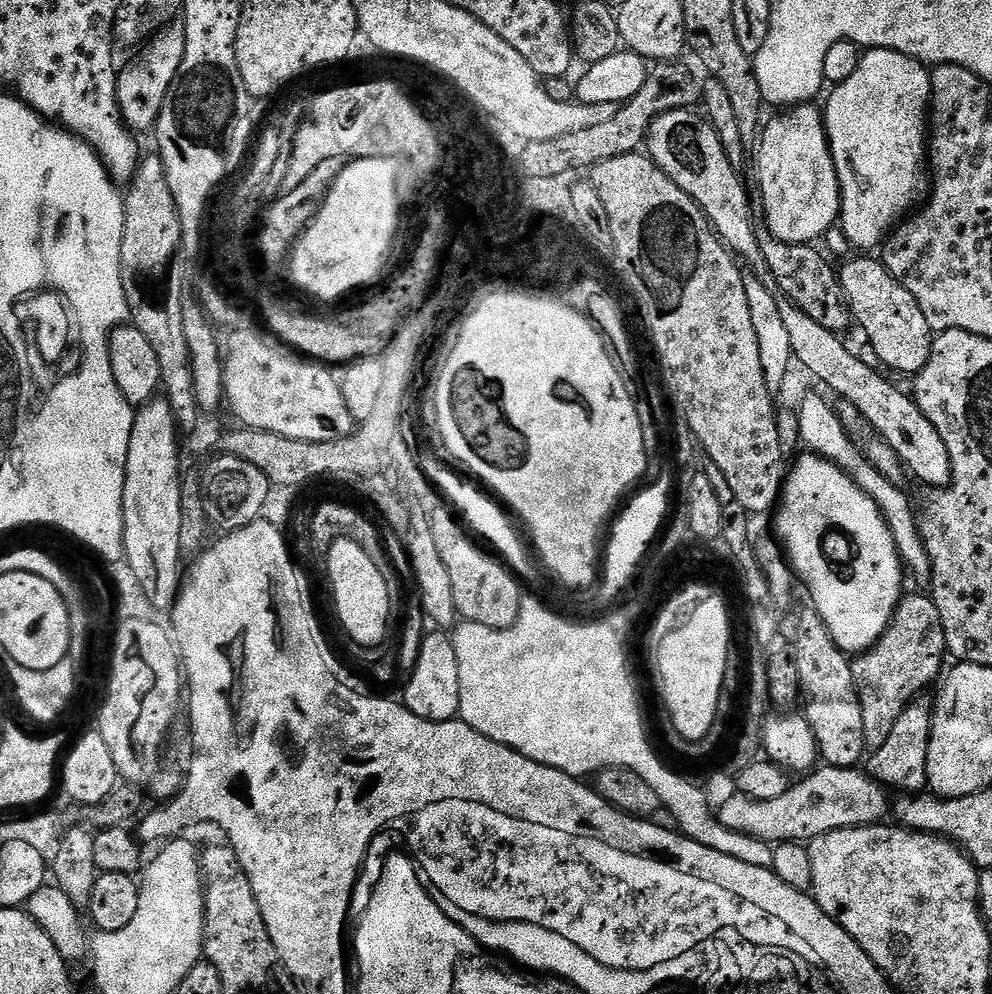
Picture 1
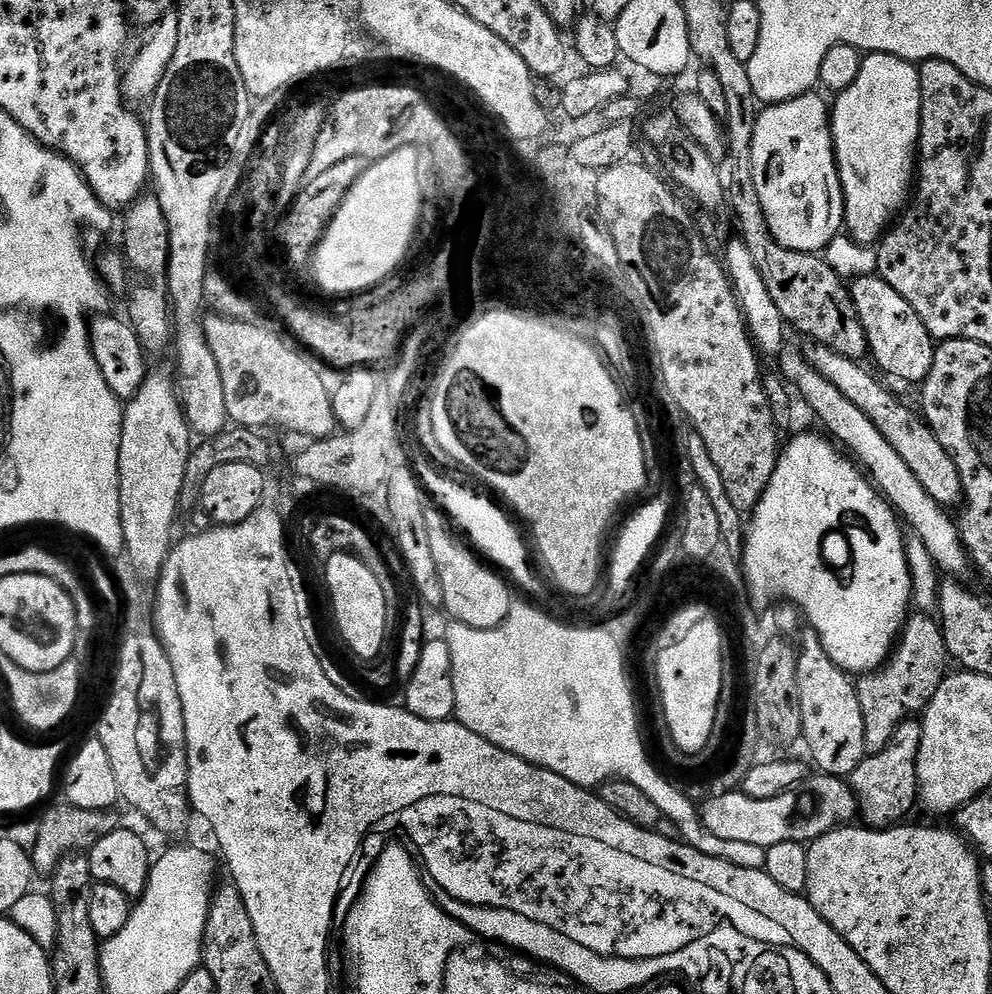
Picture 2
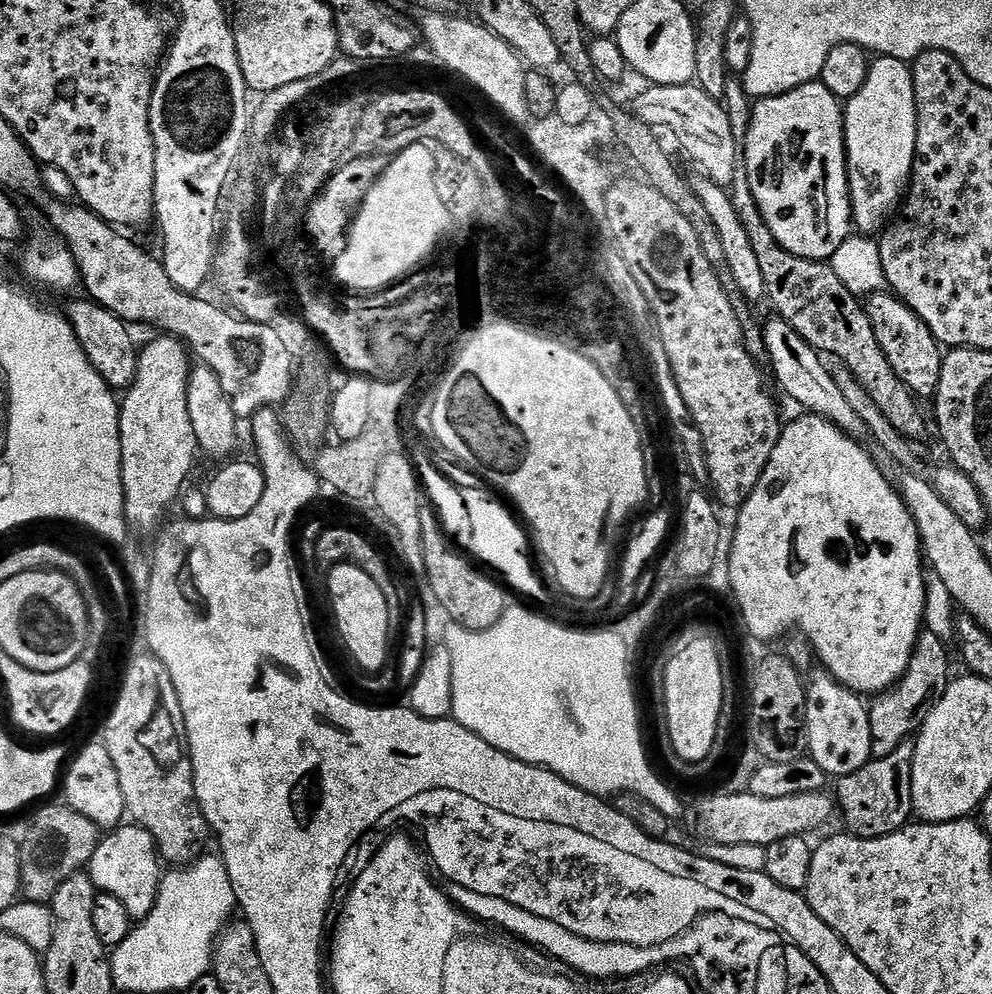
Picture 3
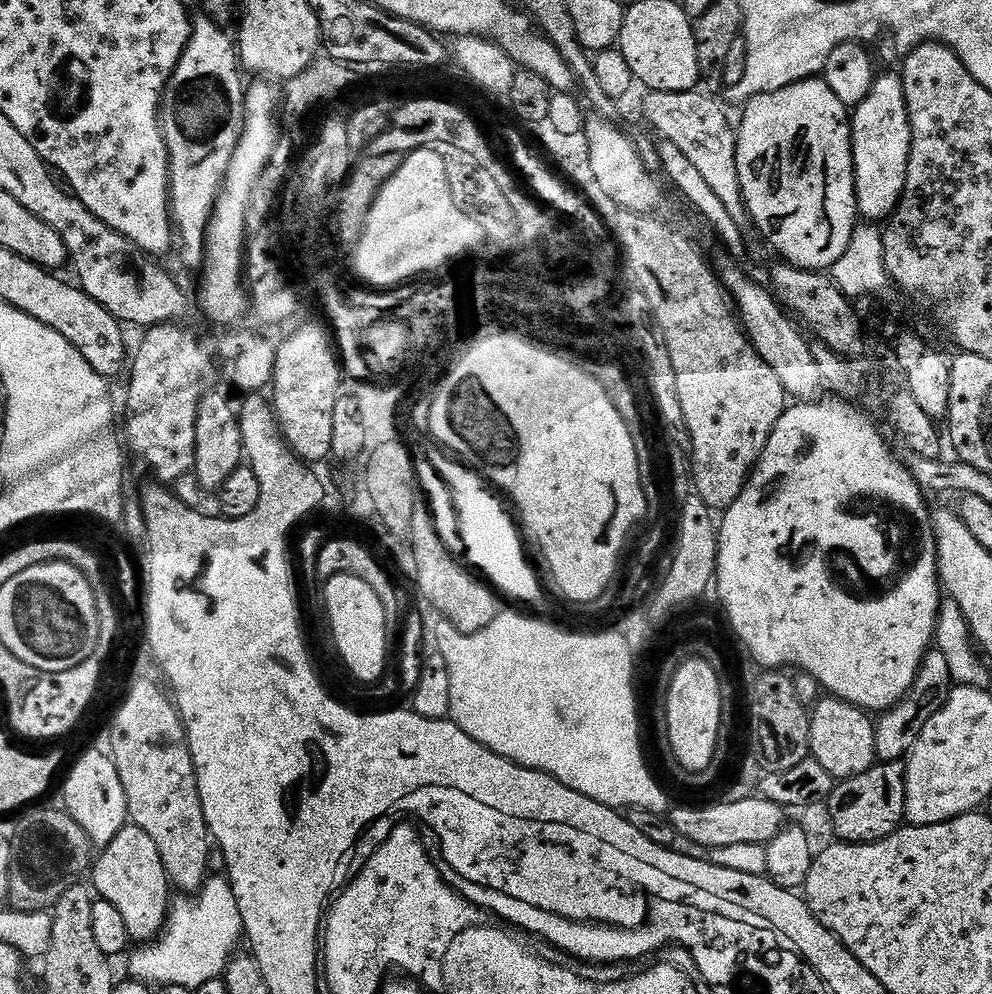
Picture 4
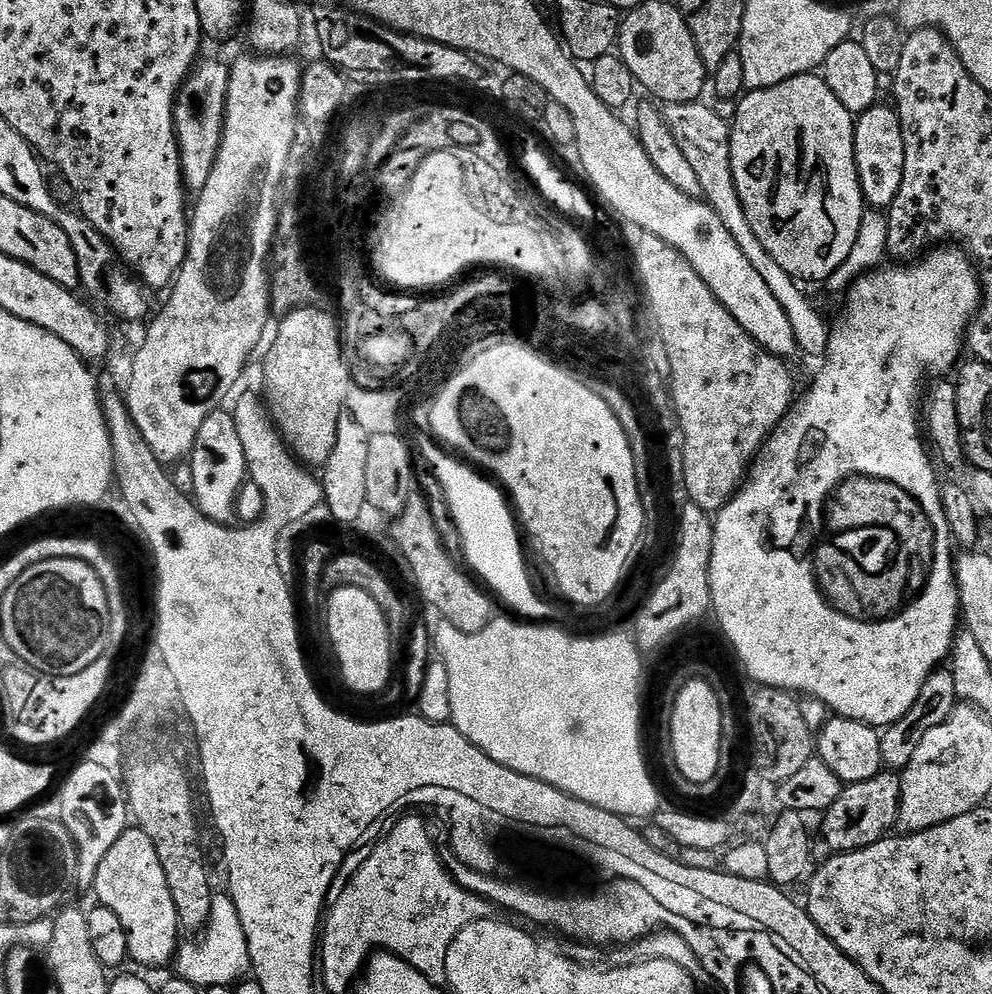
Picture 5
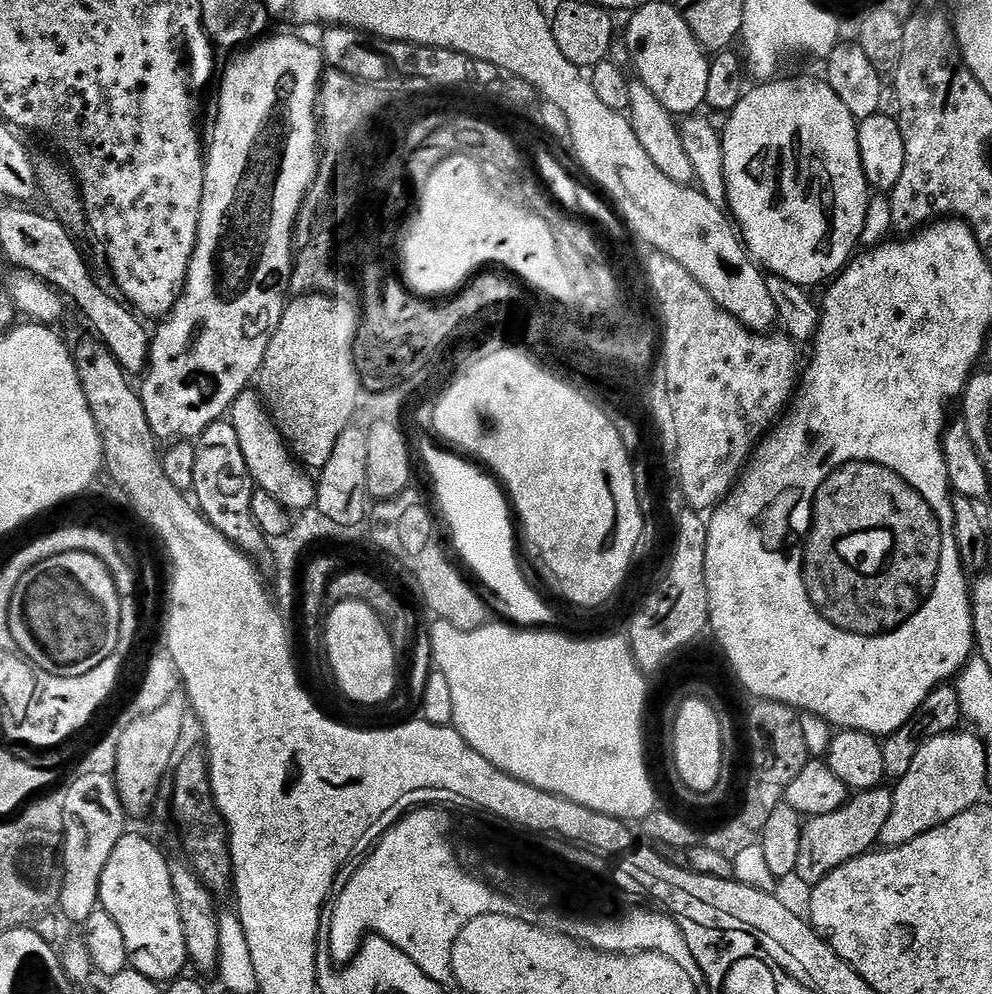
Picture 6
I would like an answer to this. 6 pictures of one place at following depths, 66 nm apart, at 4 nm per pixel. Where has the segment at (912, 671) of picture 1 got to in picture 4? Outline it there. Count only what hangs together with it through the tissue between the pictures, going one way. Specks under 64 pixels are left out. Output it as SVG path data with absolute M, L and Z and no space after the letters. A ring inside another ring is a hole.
M929 650L924 656L922 666L912 683L912 689L887 712L875 721L874 750L876 759L881 764L894 764L903 761L912 751L914 742L922 738L922 730L926 730L926 722L946 706L948 695L951 694L954 681L950 674L950 666L946 662L946 654L938 650Z

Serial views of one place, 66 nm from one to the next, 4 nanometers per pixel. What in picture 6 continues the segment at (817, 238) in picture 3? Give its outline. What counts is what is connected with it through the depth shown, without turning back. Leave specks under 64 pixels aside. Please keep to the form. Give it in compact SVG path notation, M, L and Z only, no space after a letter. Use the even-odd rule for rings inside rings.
M792 76L789 80L780 79L773 78L752 86L756 88L749 87L745 91L744 97L738 102L738 106L734 106L734 110L727 113L725 120L728 121L722 124L726 188L728 190L727 207L735 227L744 241L744 246L748 250L748 255L753 260L763 265L771 275L781 276L786 278L786 282L794 282L798 286L811 289L812 284L822 283L821 285L823 285L825 282L831 281L833 277L843 272L848 261L853 259L866 222L870 189L866 174L862 170L862 158L858 146L858 121L850 114L850 110L846 110L844 103L839 100L838 94L834 94L834 90L830 90L827 79L815 80L812 76Z

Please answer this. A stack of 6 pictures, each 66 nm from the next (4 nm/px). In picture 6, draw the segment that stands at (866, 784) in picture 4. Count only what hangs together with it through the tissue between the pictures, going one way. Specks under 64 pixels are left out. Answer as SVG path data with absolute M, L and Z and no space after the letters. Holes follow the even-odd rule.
M888 786L857 792L841 808L834 810L834 814L805 819L795 875L801 876L805 885L811 886L822 882L822 878L838 870L838 866L873 851L882 834L882 826L886 826L886 818L890 818L890 810L894 810L892 793L893 789Z

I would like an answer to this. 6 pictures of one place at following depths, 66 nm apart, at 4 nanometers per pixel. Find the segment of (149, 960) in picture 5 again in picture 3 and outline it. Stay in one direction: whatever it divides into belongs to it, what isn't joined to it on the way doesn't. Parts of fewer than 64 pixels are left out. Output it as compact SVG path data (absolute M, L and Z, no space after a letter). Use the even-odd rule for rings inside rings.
M128 822L111 829L101 839L98 850L94 850L94 858L90 858L86 872L92 877L93 886L97 890L118 898L118 902L126 906L126 914L130 914L132 921L139 922L147 920L154 910L162 879L160 866L162 867L162 860L157 853L154 838L137 823Z

